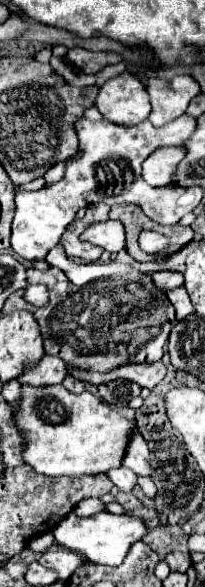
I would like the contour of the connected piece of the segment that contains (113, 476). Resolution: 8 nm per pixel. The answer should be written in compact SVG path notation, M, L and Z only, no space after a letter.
M119 466L115 470L109 470L107 476L123 492L131 492L133 486L137 484L137 474L131 474L131 470L127 470L125 466Z

